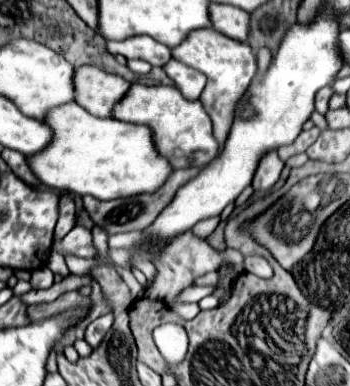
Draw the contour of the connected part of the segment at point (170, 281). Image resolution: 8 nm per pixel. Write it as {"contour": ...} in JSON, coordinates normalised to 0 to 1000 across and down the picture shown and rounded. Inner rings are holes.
{"contour":[[[546,601],[534,611],[511,611],[511,622],[500,622],[500,632],[489,632],[489,653],[477,653],[477,663],[466,663],[466,674],[443,674],[449,689],[449,715],[431,736],[431,746],[414,756],[420,772],[437,777],[460,777],[489,788],[529,746],[540,746],[569,715],[586,715],[591,705],[620,699],[637,679],[660,679],[677,689],[694,689],[694,658],[683,648],[649,642],[643,653],[620,653],[614,642],[603,642],[591,627],[557,617]]]}

